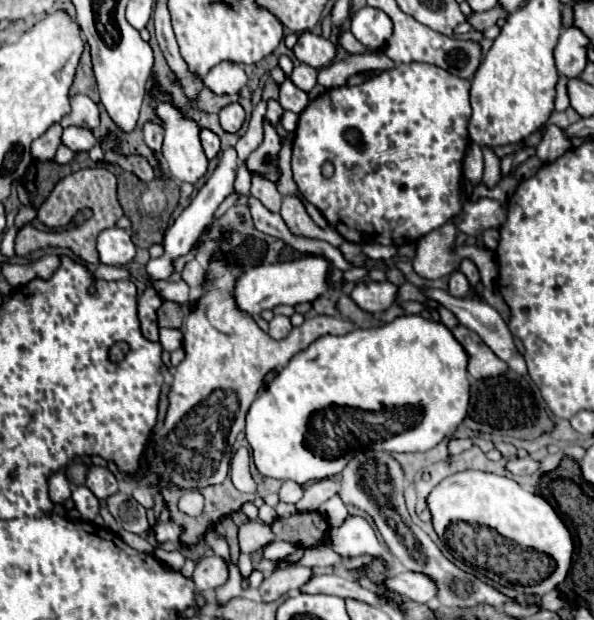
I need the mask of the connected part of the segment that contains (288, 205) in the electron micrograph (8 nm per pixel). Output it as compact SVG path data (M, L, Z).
M285 196L283 198L283 206L281 206L281 218L285 220L287 228L295 234L295 236L303 236L303 238L317 238L317 240L327 240L333 246L341 246L345 240L343 236L339 236L339 232L333 227L321 229L305 212L303 204L299 198L293 196Z

